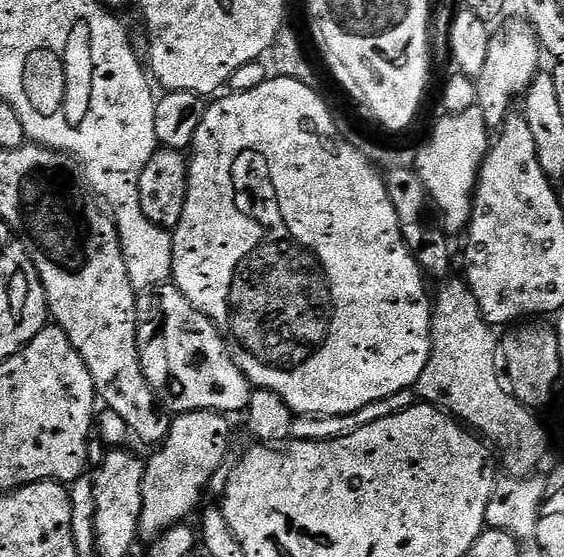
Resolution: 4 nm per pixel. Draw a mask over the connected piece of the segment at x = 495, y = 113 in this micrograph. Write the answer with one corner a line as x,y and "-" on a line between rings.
518,19
507,21
499,32
497,30
492,35
484,69
475,78
476,105
481,108
485,124
490,130
502,127
504,118
512,111
515,98
520,99
526,93
543,66
540,64
543,59
542,45
535,31
526,19

